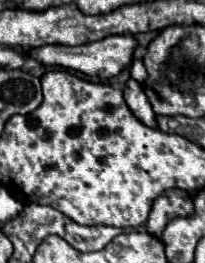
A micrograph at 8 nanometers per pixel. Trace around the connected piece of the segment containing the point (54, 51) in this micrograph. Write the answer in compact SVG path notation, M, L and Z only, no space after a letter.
M107 36L105 40L97 40L93 44L81 44L81 46L61 46L61 44L53 44L53 46L45 46L39 50L31 50L33 58L43 62L45 66L63 66L69 70L77 70L83 72L87 76L97 76L101 80L113 78L117 74L121 74L121 70L125 70L127 66L133 64L135 60L135 50L137 50L137 40L133 36Z

